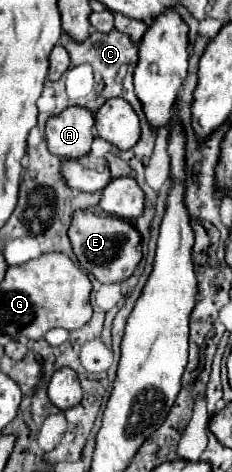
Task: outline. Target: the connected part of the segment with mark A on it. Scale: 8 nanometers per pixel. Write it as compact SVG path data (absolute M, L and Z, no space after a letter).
M70 106L46 122L48 150L58 158L82 158L90 152L94 114L80 106Z

